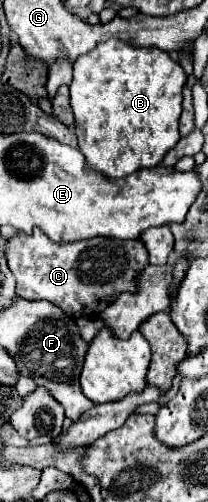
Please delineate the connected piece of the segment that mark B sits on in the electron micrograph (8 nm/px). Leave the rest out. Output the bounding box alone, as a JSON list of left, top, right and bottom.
[71,39,187,179]

